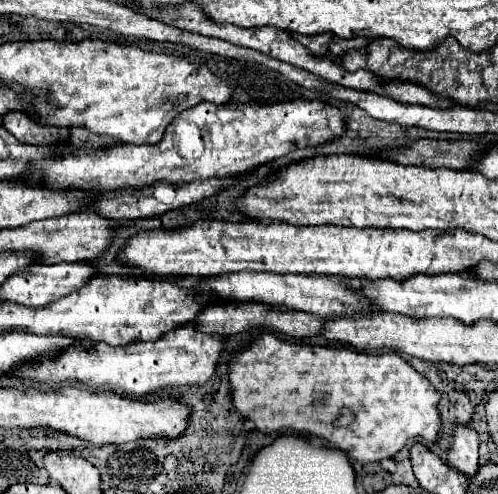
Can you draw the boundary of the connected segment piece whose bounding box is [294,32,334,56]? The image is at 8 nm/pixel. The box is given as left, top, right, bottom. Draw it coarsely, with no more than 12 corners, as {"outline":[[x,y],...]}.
{"outline":[[332,32],[294,34],[316,56],[328,54]]}

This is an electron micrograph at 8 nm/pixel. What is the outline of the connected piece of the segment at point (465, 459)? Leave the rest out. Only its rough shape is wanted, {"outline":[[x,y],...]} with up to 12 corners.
{"outline":[[456,426],[448,466],[472,478],[478,472],[478,434]]}

